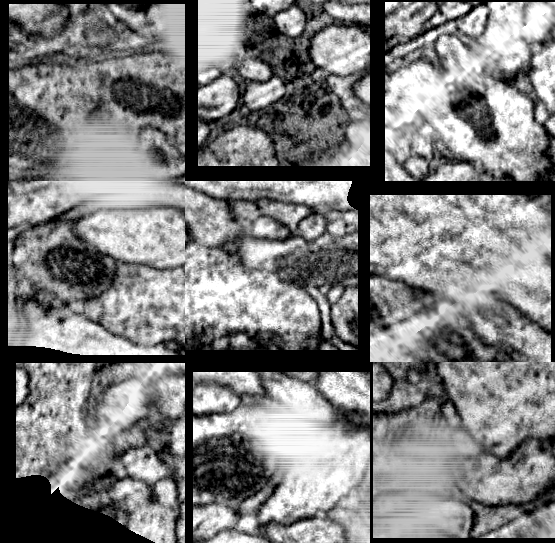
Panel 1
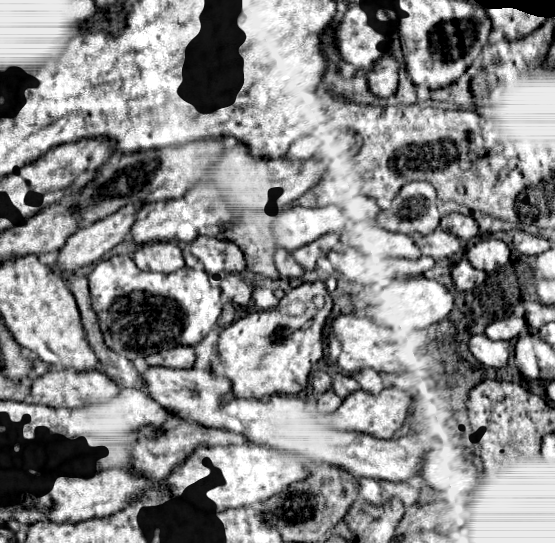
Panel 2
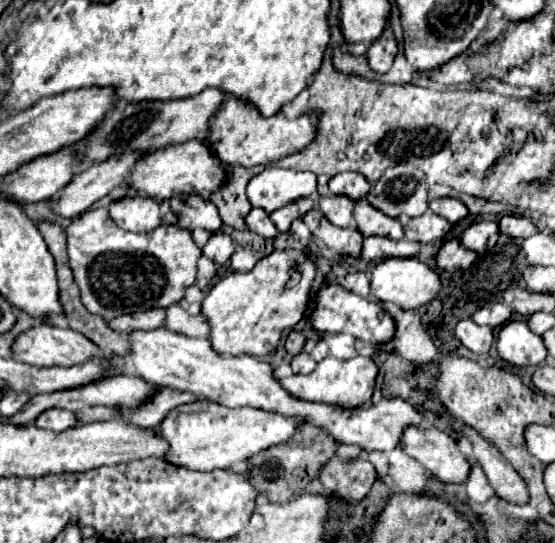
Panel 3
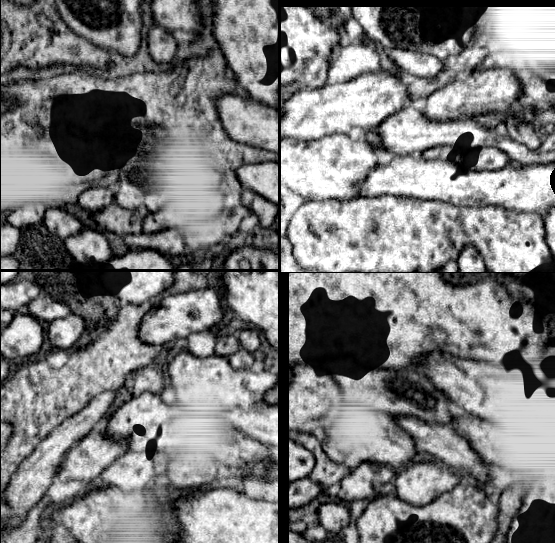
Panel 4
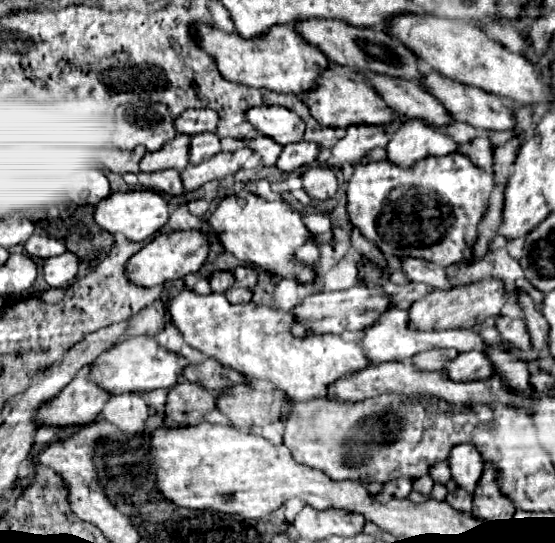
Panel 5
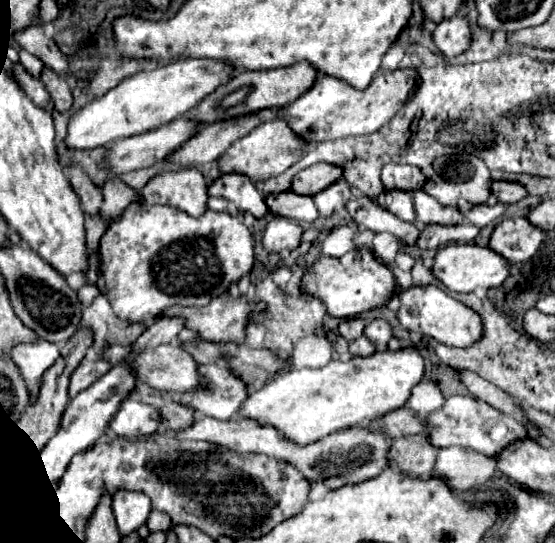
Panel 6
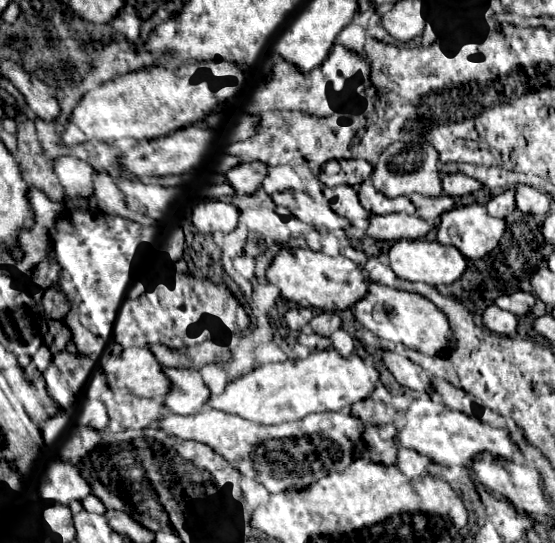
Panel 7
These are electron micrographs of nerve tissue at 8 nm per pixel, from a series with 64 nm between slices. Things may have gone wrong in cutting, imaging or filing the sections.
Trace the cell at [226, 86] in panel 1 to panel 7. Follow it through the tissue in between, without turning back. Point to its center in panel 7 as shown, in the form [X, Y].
[554, 330]

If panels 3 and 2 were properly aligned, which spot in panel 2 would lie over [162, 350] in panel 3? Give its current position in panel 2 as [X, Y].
[188, 390]

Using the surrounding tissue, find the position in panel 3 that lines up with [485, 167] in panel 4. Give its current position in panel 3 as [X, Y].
[60, 428]

